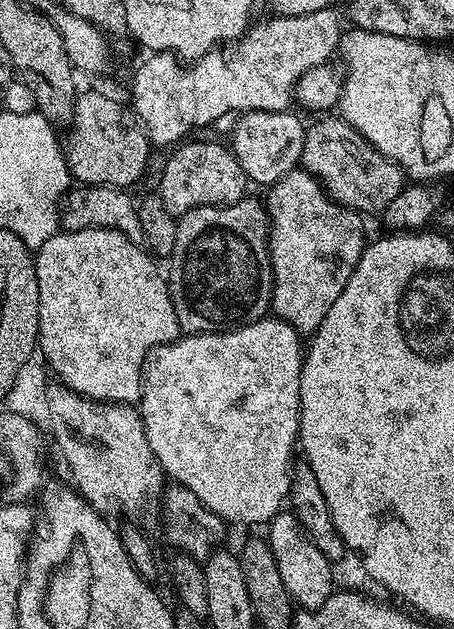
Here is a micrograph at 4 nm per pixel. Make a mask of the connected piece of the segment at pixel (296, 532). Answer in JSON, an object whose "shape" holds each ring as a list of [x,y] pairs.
{"shape":[[[279,512],[268,523],[268,541],[280,570],[284,588],[295,607],[303,610],[315,610],[327,602],[336,592],[334,586],[334,570],[332,563],[325,558],[323,552],[307,537],[298,517],[294,512]]]}

